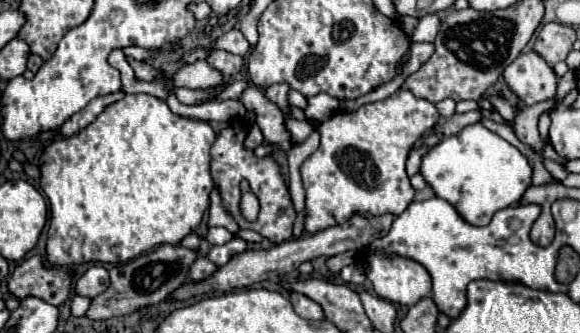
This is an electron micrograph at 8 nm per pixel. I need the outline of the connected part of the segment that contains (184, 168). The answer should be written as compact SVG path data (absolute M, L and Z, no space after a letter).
M126 94L122 100L110 104L104 108L104 112L88 124L80 134L64 140L52 142L44 154L42 154L42 180L40 186L44 194L50 200L50 228L48 228L48 238L46 238L46 258L48 264L54 268L60 266L70 266L70 264L86 264L86 262L106 262L106 264L120 264L128 262L142 252L160 246L160 244L178 244L186 234L190 234L196 226L200 226L204 212L210 206L210 192L214 190L214 182L210 176L210 148L216 140L214 130L210 128L208 122L204 120L192 120L192 118L182 118L170 112L164 100L158 100L150 94Z

